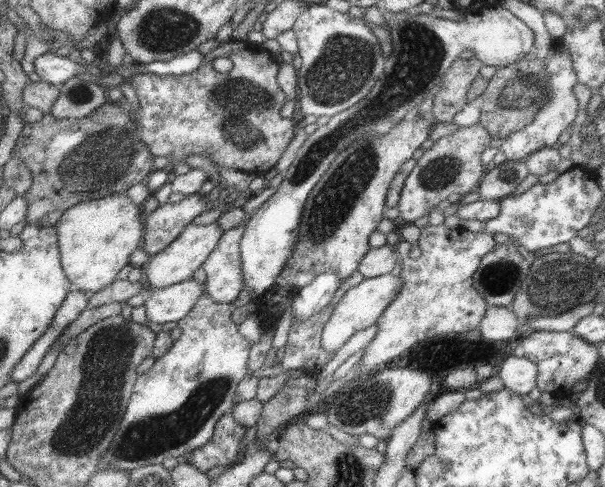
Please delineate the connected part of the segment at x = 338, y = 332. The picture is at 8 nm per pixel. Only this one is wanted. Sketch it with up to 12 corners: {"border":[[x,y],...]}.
{"border":[[390,273],[348,288],[324,323],[320,347],[336,352],[375,324],[402,288]]}

